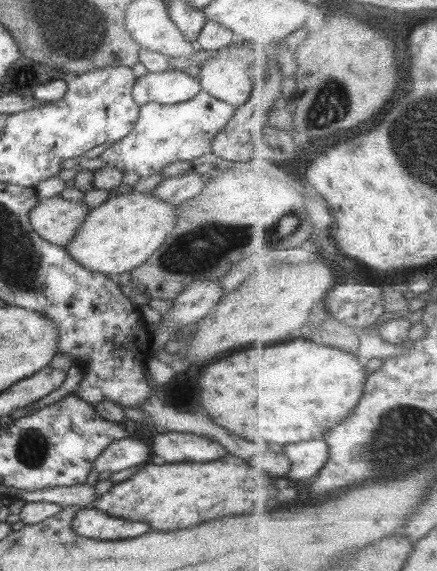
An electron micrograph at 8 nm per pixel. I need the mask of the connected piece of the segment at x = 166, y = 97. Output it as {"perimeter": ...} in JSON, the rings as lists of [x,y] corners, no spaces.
{"perimeter":[[[185,71],[148,72],[136,79],[133,98],[139,105],[146,103],[175,105],[193,99],[201,90],[199,79],[189,76]]]}

